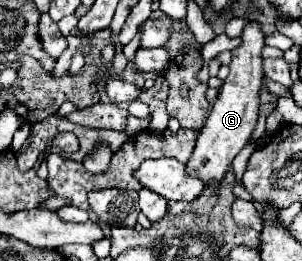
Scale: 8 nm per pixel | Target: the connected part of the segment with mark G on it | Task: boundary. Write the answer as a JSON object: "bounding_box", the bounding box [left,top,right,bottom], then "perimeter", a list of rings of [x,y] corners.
{"bounding_box":[187,21,265,187],"perimeter":[[[255,21],[249,23],[245,27],[241,39],[243,39],[243,43],[233,51],[233,61],[229,65],[231,73],[223,81],[223,87],[219,89],[219,97],[197,139],[193,157],[191,157],[191,161],[187,161],[187,173],[203,179],[205,185],[213,183],[215,187],[219,187],[219,181],[223,179],[225,171],[231,167],[231,161],[235,159],[235,155],[247,145],[247,141],[255,129],[255,123],[257,123],[259,91],[263,87],[261,49],[265,45],[259,23],[255,23]]]}

